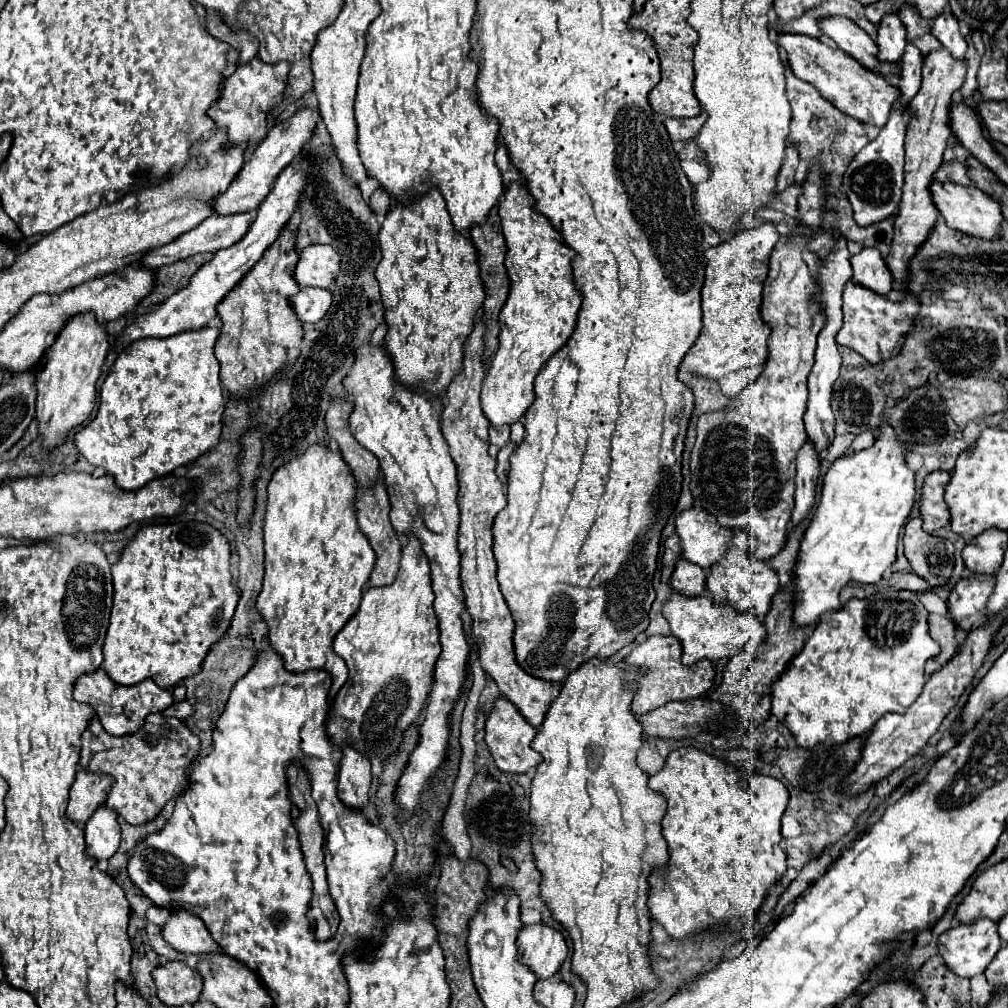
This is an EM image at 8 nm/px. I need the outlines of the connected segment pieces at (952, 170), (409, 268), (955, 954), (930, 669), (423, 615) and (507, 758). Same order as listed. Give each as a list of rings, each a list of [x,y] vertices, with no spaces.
[[[951,162],[951,164],[941,164],[941,168],[933,174],[933,180],[937,182],[955,182],[955,184],[963,184],[969,186],[971,180],[967,176],[967,166],[961,162]]]
[[[437,188],[411,198],[407,204],[391,206],[379,230],[379,244],[383,258],[377,266],[375,278],[381,284],[385,322],[389,324],[385,334],[385,348],[393,358],[395,378],[403,386],[425,388],[433,394],[441,394],[453,376],[461,370],[463,346],[473,332],[475,316],[483,306],[483,284],[479,282],[475,246],[471,246],[471,238],[455,230],[445,208],[445,200]]]
[[[981,918],[971,924],[953,926],[947,932],[943,932],[939,938],[939,954],[945,958],[949,970],[965,978],[985,972],[985,968],[989,966],[999,948],[1001,948],[1001,938],[997,934],[997,922],[991,922],[989,918]]]
[[[929,614],[929,626],[931,626],[931,638],[935,638],[935,642],[941,646],[941,654],[925,664],[925,674],[933,674],[935,670],[941,670],[955,656],[959,648],[957,626],[949,616]]]
[[[415,538],[403,540],[401,566],[397,578],[391,586],[367,588],[357,614],[343,626],[343,630],[333,640],[333,650],[343,656],[349,668],[349,680],[333,698],[331,710],[327,714],[327,736],[337,748],[353,748],[363,756],[377,758],[381,764],[391,760],[399,752],[405,732],[419,720],[425,708],[431,684],[433,668],[441,654],[439,624],[433,612],[433,588],[429,576],[429,560]]]
[[[501,698],[495,702],[495,708],[489,714],[487,724],[485,724],[485,742],[487,742],[491,756],[499,770],[509,772],[509,774],[533,772],[535,766],[539,766],[539,762],[543,762],[543,756],[529,746],[529,742],[535,738],[535,734],[537,734],[537,728],[531,726],[523,718],[523,714],[517,710],[515,704],[511,704],[507,698]]]

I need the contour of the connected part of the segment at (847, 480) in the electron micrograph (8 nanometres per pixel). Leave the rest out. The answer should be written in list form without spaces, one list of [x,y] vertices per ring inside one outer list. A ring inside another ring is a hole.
[[[883,420],[881,426],[879,426],[879,436],[877,436],[877,440],[875,440],[875,444],[873,444],[871,448],[867,448],[867,450],[859,450],[859,452],[849,454],[849,456],[841,456],[841,458],[837,458],[837,460],[833,462],[833,466],[829,468],[829,472],[825,474],[821,502],[819,502],[815,514],[811,516],[811,524],[809,524],[809,528],[805,530],[805,536],[803,536],[803,540],[801,540],[799,560],[797,560],[797,566],[795,566],[795,582],[797,582],[797,586],[795,586],[795,612],[793,612],[793,620],[795,620],[797,626],[809,626],[809,624],[817,622],[819,616],[821,616],[823,612],[837,610],[837,608],[839,608],[839,592],[841,592],[841,588],[843,588],[847,582],[855,580],[855,582],[863,582],[863,584],[875,584],[875,582],[879,582],[879,580],[883,578],[883,572],[895,562],[895,552],[897,552],[899,532],[901,532],[905,520],[909,518],[909,514],[911,514],[911,510],[913,510],[915,494],[917,494],[917,492],[915,492],[915,470],[911,470],[911,468],[907,466],[907,460],[905,460],[907,452],[909,452],[909,446],[907,446],[905,442],[899,442],[899,436],[895,434],[895,428],[893,428],[887,420]]]

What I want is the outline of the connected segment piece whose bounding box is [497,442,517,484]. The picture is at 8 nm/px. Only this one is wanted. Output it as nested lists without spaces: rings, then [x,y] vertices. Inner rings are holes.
[[[509,442],[505,448],[501,448],[499,450],[499,454],[497,454],[497,476],[499,476],[499,480],[505,484],[505,480],[507,480],[507,472],[509,472],[509,468],[511,468],[511,464],[509,464],[509,456],[515,452],[515,444],[513,442]]]

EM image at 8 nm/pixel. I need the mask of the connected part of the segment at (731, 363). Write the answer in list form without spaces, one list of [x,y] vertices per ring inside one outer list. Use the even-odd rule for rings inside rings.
[[[765,222],[759,228],[737,232],[731,240],[725,240],[705,252],[707,270],[701,290],[703,330],[691,352],[683,358],[681,370],[693,376],[721,380],[727,374],[765,362],[769,328],[765,330],[759,306],[769,258],[777,240],[777,228],[771,222]]]

